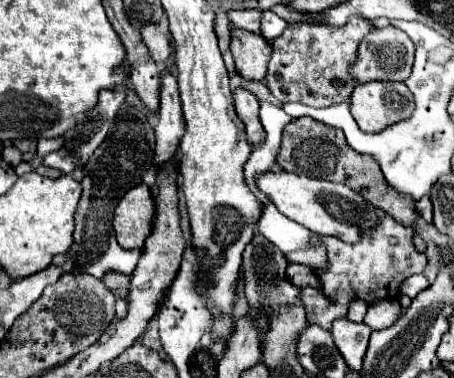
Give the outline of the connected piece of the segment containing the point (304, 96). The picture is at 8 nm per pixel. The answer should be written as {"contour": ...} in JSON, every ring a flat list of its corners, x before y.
{"contour":[[350,18,350,22,338,30,326,26,288,26,282,36,272,42,272,56,268,64,266,86,278,102,302,102,314,108,348,102,356,82,350,78,348,66,358,56,358,42,374,30,364,18]]}

